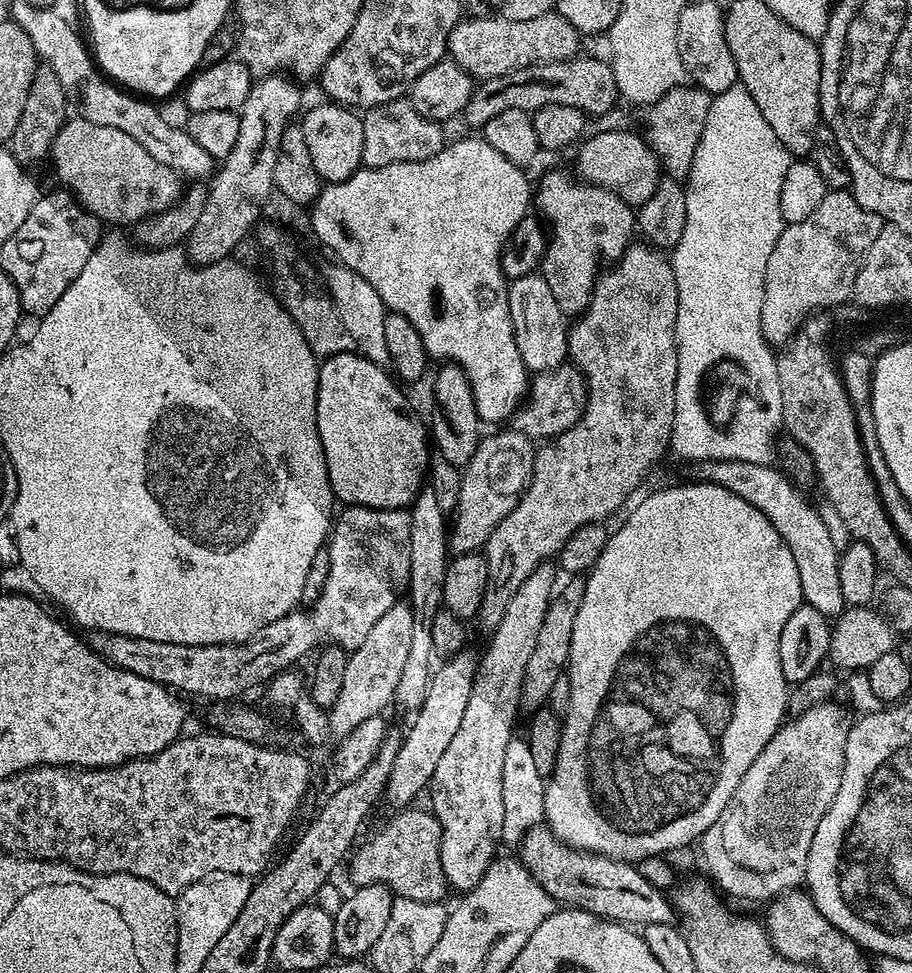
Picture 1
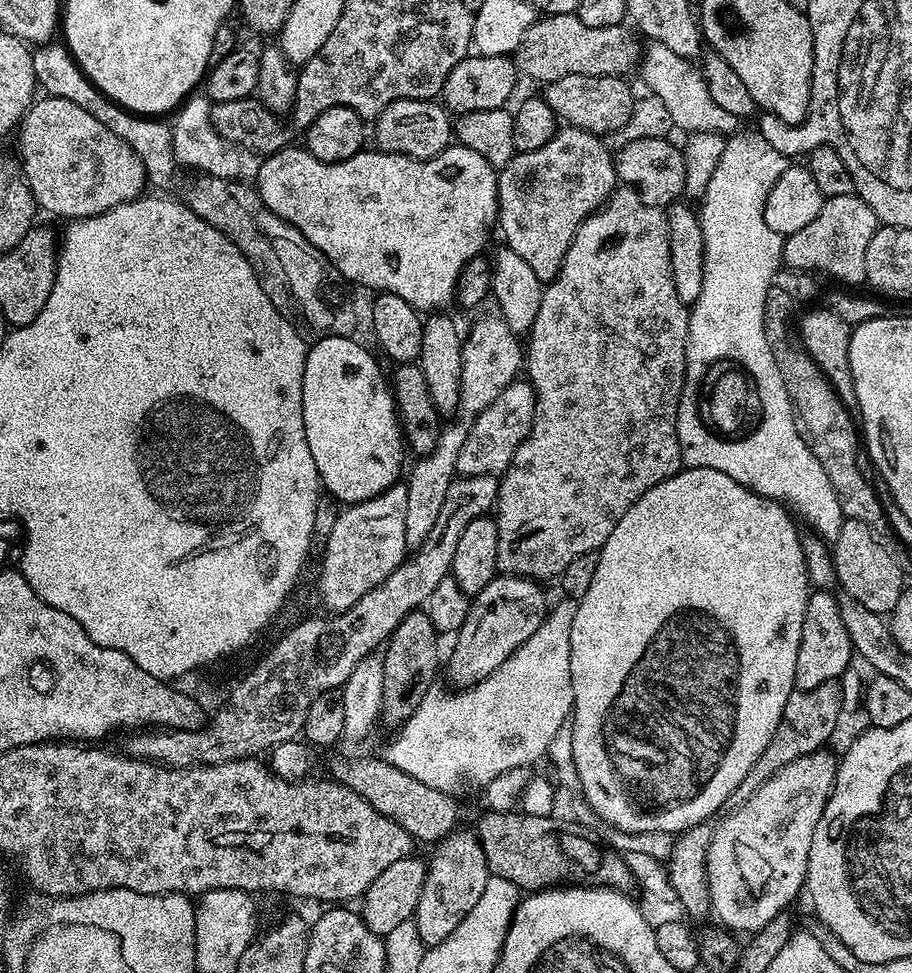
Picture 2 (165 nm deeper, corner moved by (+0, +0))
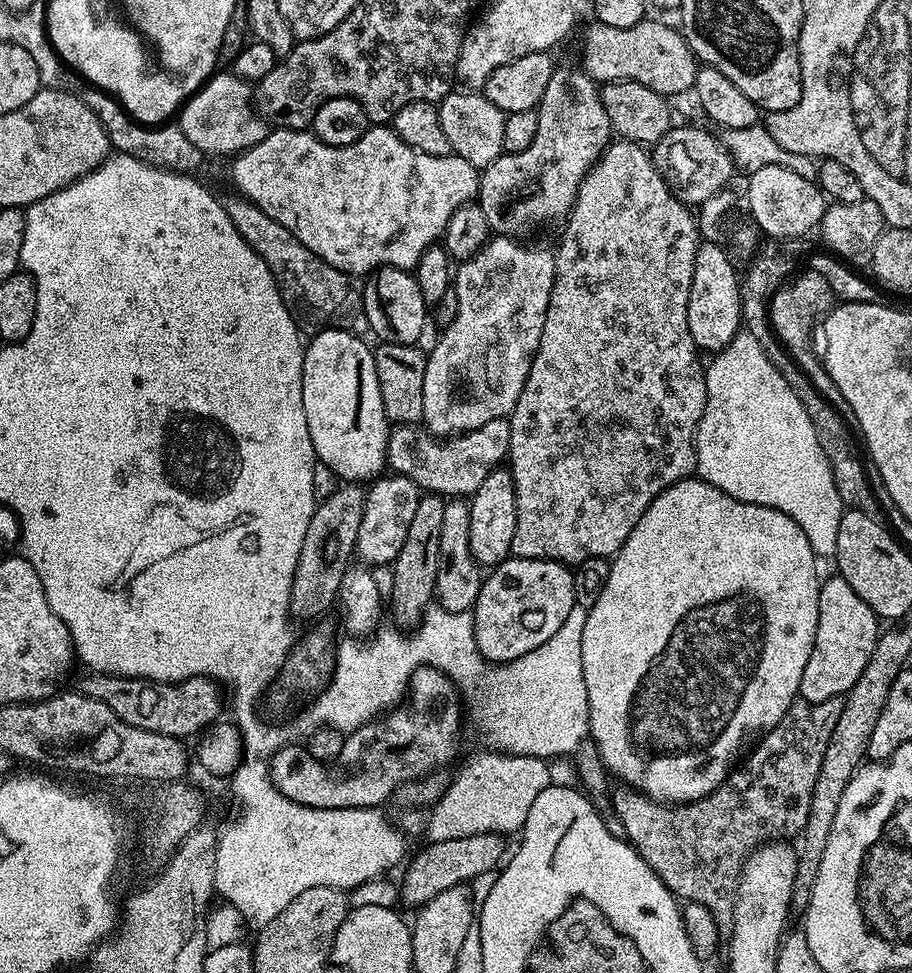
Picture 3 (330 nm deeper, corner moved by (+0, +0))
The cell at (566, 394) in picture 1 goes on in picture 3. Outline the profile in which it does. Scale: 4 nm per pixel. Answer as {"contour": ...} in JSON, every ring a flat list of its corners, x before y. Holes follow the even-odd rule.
{"contour":[[507,417,491,419,473,431,447,438,437,438,419,425,395,425,389,431,387,465,397,475,410,477,423,491,464,498,475,493,483,479,507,459,509,444]]}

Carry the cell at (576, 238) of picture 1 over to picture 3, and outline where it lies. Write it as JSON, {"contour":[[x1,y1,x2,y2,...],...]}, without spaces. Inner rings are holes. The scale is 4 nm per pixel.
{"contour":[[580,66,557,67,553,71,546,86,546,94,542,94,540,106,535,109,535,113,538,118,538,134,534,134,534,142,530,142,526,150,498,157,489,168,480,172,478,203,482,214,486,214,486,222,493,233,520,234,516,232,531,224,544,224,547,220,563,221,572,211,584,175,596,165,614,136,610,118,606,118,606,106,600,98,597,81,591,80]]}

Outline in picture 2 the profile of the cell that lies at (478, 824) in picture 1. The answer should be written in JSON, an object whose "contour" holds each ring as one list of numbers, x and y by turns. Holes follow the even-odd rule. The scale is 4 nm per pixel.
{"contour":[[475,831,452,832,439,841,431,852,432,861,429,859,426,864,428,873,424,879,422,898,418,898,414,917,421,942,425,946,446,942,446,938,454,934,458,922,462,922,462,918,466,918,466,914,474,910,478,898,482,898,482,890,486,890,486,882,490,875,488,859]]}

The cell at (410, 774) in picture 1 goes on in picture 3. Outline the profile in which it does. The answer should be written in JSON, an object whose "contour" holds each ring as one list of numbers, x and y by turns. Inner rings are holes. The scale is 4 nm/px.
{"contour":[[517,556,503,560,489,572,492,573,484,576,484,584,480,587,476,606,471,611,474,618,474,638,485,660,494,664,506,664,510,660,532,655,533,650,542,646,542,642,546,642,546,638,554,635,564,625,566,618,573,615,576,599,573,569,569,565,559,564,557,560]]}

